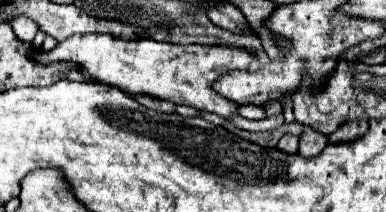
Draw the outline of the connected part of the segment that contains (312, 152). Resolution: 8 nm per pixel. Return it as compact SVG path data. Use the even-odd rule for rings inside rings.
M305 128L303 134L299 136L299 156L303 158L315 158L323 152L323 148L327 146L327 136Z

